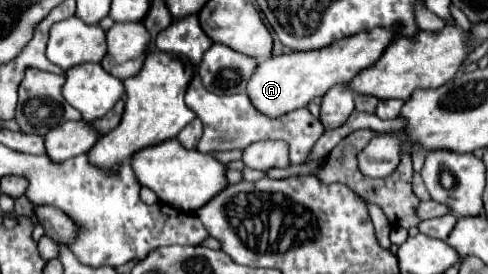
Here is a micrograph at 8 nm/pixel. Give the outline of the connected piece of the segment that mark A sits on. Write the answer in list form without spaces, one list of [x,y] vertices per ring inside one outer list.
[[[377,27],[359,35],[351,35],[347,39],[339,39],[329,47],[317,51],[303,51],[303,53],[293,51],[287,55],[263,59],[259,61],[255,75],[251,75],[247,83],[247,95],[253,107],[267,117],[291,113],[295,109],[307,107],[309,101],[313,101],[315,97],[323,97],[331,87],[349,83],[349,79],[353,79],[355,73],[375,63],[391,41],[393,41],[391,31]]]

